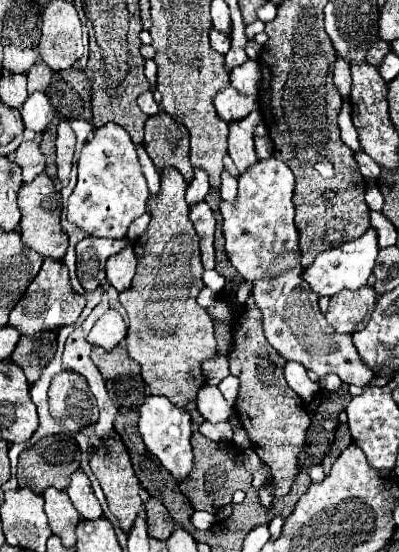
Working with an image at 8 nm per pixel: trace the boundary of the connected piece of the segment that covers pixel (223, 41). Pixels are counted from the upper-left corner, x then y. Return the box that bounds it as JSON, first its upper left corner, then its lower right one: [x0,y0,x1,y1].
[211,31,231,55]

